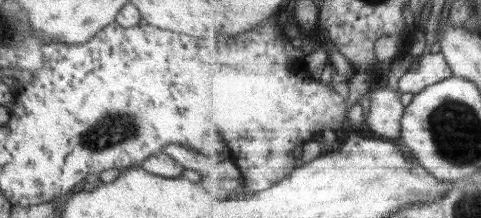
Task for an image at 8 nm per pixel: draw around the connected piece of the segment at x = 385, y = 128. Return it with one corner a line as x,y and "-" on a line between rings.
389,87
376,91
370,90
372,101
367,126
381,137
401,140
403,136
403,119
407,112
407,104
401,100
399,92

